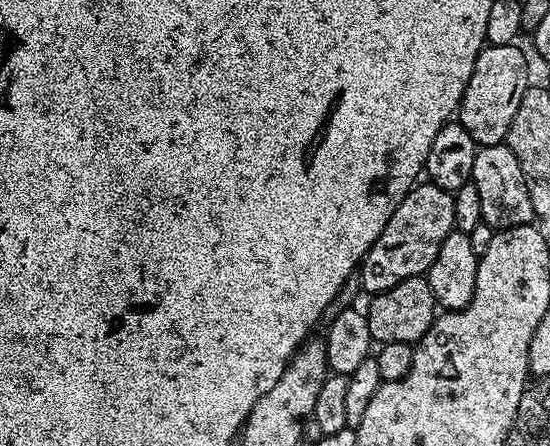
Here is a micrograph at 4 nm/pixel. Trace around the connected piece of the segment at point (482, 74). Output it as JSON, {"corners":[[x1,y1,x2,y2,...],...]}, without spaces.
{"corners":[[517,43,486,44,475,59,471,79,463,91,459,106,459,122,478,146,500,145,504,142,511,119,515,119,515,111,519,111,523,91,527,91,530,84,529,61]]}

